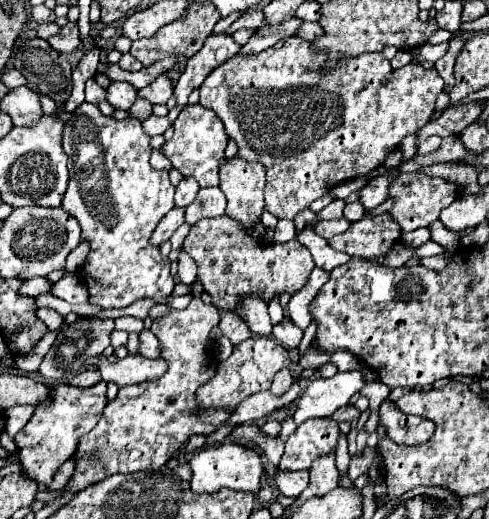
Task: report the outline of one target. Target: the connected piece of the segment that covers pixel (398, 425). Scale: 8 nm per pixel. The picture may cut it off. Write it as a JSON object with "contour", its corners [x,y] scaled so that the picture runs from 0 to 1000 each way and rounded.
{"contour":[[[802,771],[781,775],[777,813],[798,848],[806,848],[810,855],[834,855],[834,859],[875,852],[875,844],[883,844],[892,829],[892,817],[883,809],[871,809],[859,802],[834,802],[818,794]]]}

